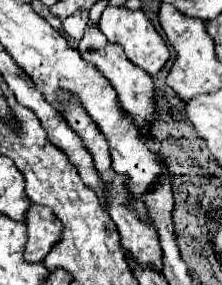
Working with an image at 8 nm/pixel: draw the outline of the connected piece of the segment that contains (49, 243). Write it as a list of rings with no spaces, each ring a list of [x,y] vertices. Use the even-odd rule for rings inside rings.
[[[31,205],[27,213],[29,241],[25,245],[25,259],[29,263],[39,263],[47,257],[47,253],[61,239],[61,231],[63,231],[61,225],[63,223],[55,217],[55,213],[49,207]]]

